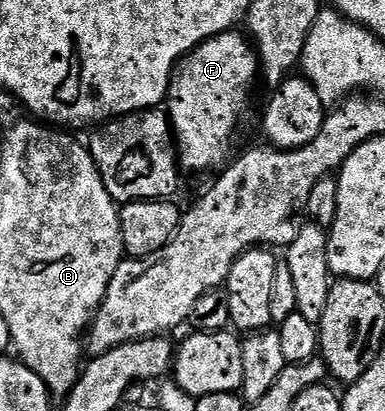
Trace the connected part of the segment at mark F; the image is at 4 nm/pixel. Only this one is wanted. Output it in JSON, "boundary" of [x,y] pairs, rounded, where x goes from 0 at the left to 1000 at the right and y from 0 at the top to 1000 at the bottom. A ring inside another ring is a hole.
{"boundary":[[[597,71],[535,95],[478,134],[447,173],[431,275],[447,299],[470,416],[530,423],[595,392],[603,333],[655,248],[655,207],[681,180],[662,109],[631,80],[613,80],[610,71]]]}

